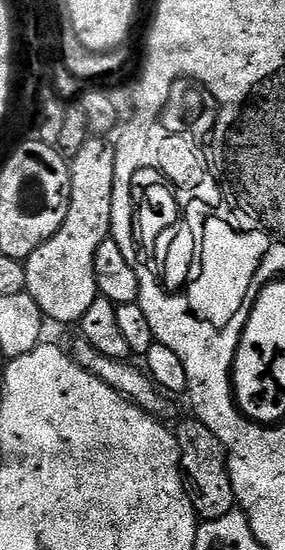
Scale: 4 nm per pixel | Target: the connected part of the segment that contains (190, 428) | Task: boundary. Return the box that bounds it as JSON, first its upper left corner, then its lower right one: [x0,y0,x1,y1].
[175,419,238,521]

